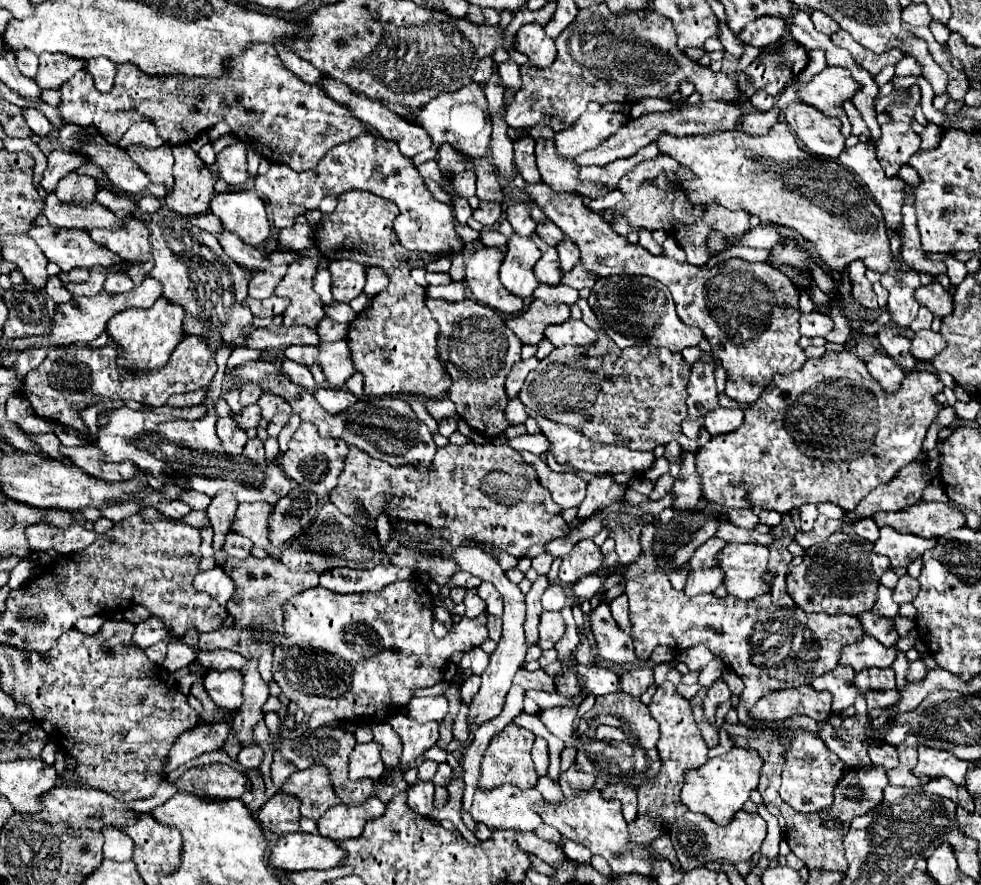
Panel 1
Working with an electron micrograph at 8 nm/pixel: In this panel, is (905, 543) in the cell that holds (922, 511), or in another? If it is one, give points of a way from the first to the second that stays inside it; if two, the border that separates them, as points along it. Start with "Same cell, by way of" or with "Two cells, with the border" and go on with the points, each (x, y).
Two cells, with the border (880, 527), (891, 526), (891, 528), (894, 528), (896, 531), (899, 532), (915, 534), (915, 536), (922, 536), (926, 539), (938, 539)

